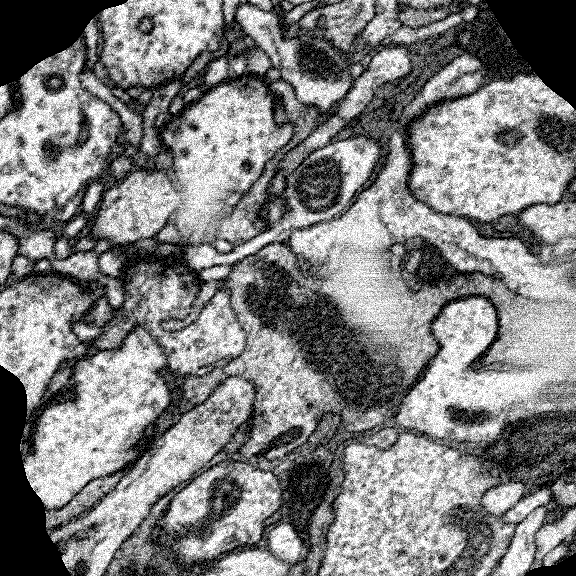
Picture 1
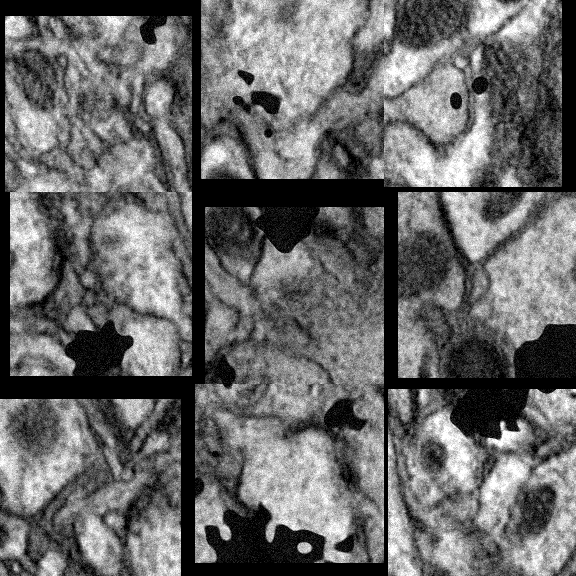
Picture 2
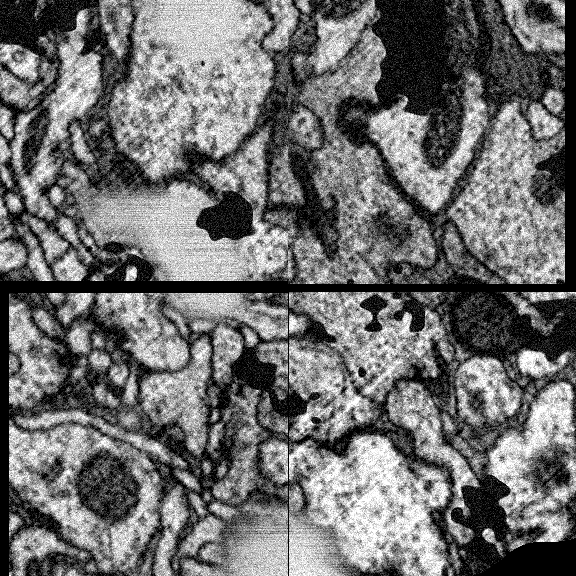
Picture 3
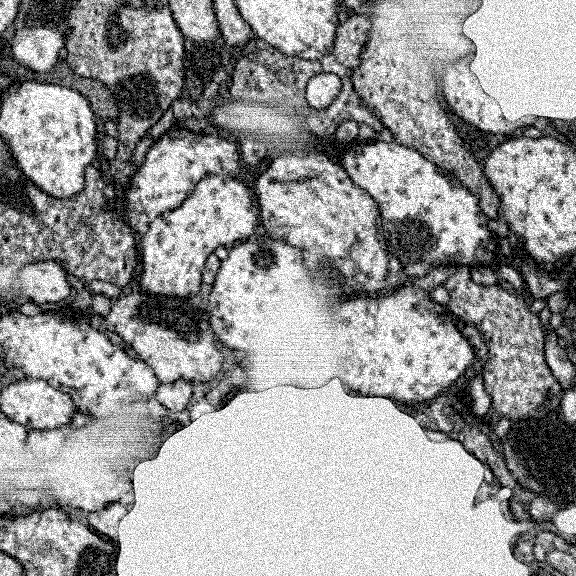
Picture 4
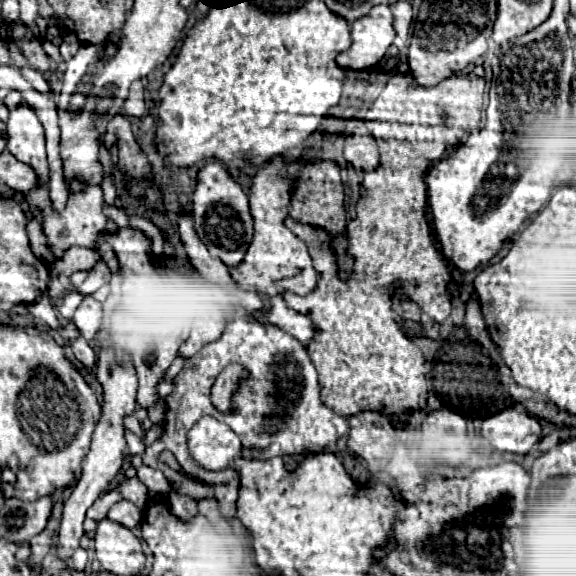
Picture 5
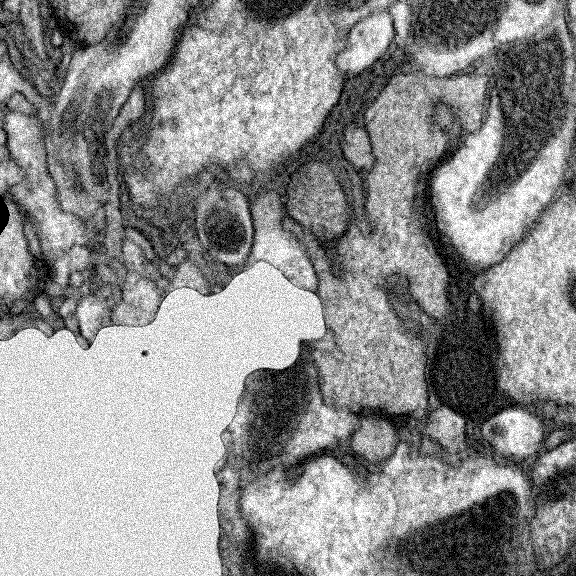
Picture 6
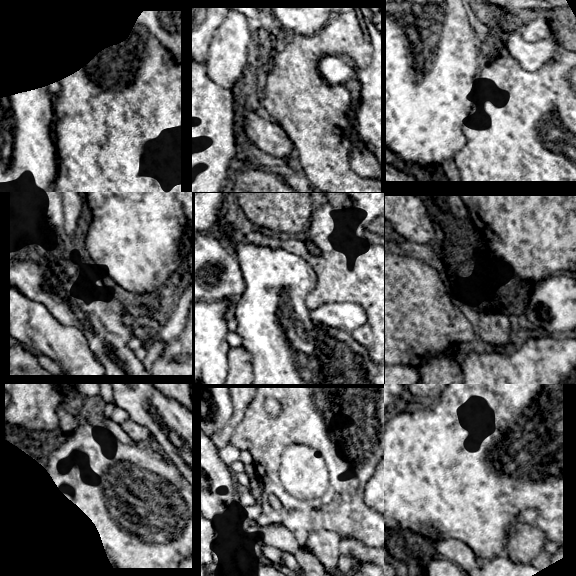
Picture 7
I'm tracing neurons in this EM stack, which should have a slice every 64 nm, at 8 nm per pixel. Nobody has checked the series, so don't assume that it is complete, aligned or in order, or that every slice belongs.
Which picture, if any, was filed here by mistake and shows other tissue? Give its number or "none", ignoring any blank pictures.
4

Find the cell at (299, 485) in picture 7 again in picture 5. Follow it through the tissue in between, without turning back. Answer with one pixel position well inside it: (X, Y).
(316, 526)

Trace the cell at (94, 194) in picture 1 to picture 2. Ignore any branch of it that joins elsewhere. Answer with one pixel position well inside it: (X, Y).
(107, 434)

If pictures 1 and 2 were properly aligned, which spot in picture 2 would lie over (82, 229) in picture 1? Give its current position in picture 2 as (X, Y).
(116, 445)

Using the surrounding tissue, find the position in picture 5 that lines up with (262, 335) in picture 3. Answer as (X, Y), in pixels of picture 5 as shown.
(242, 317)

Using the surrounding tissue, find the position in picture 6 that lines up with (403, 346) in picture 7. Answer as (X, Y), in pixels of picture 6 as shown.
(360, 392)

